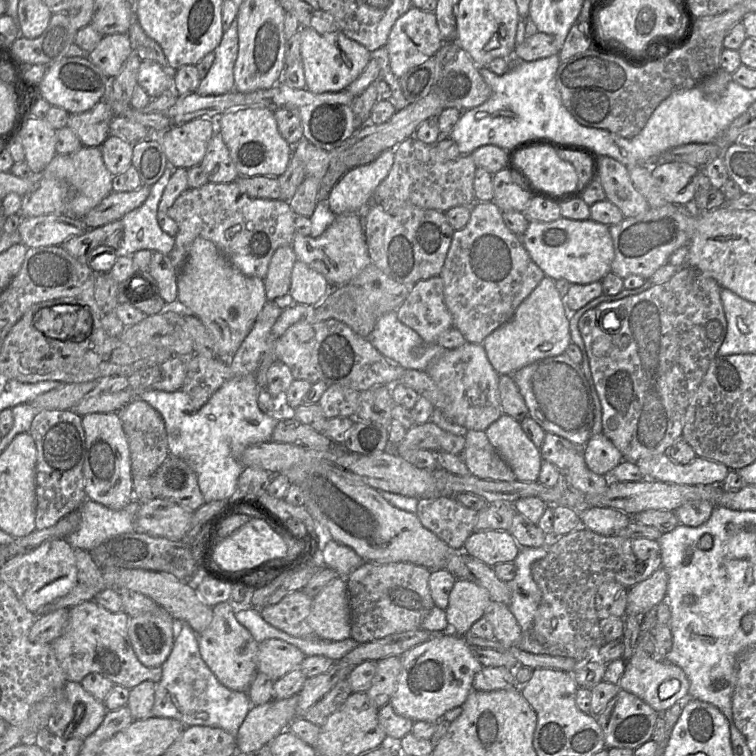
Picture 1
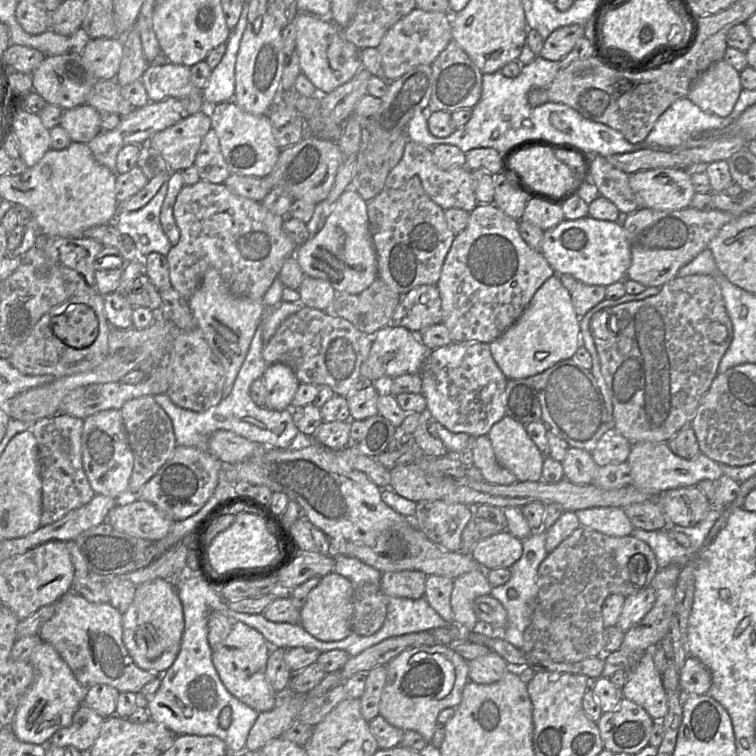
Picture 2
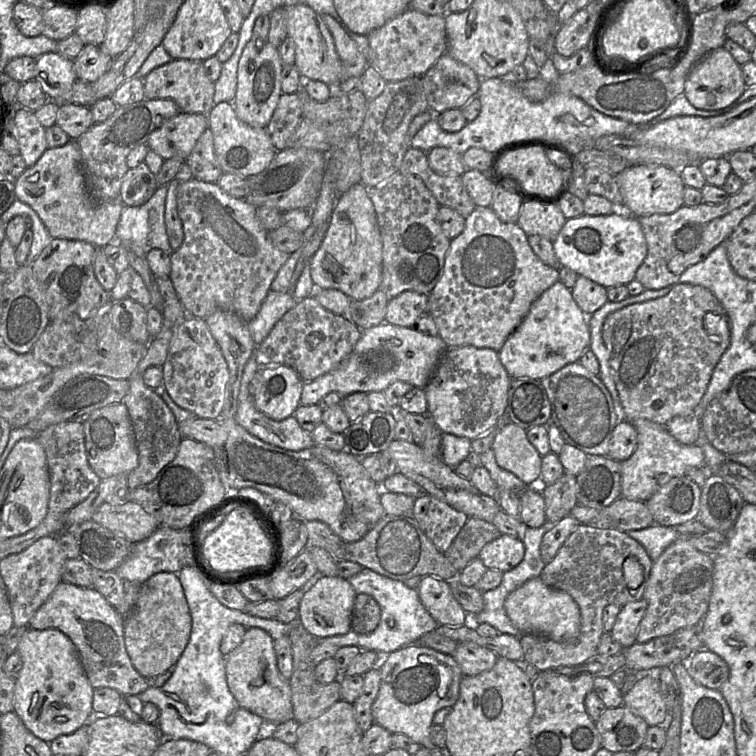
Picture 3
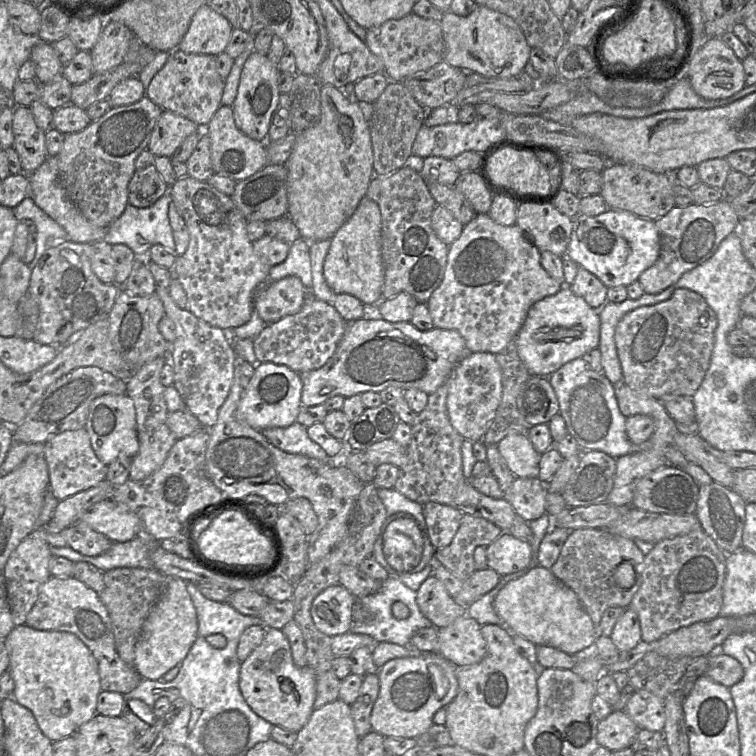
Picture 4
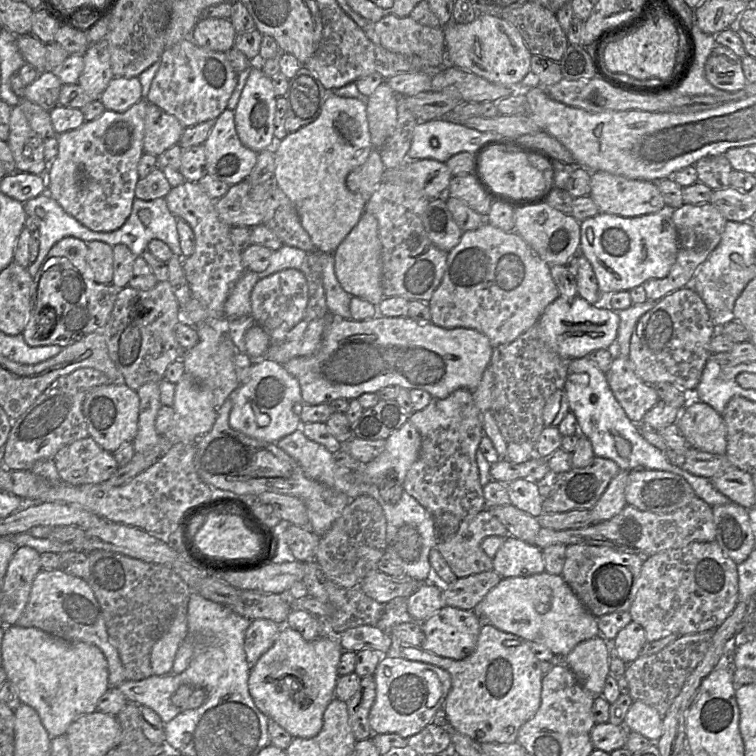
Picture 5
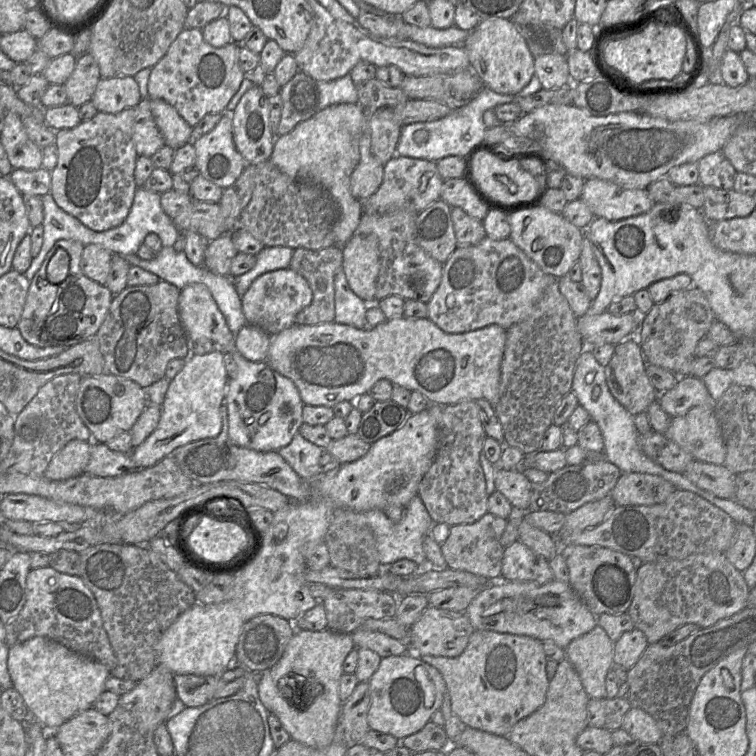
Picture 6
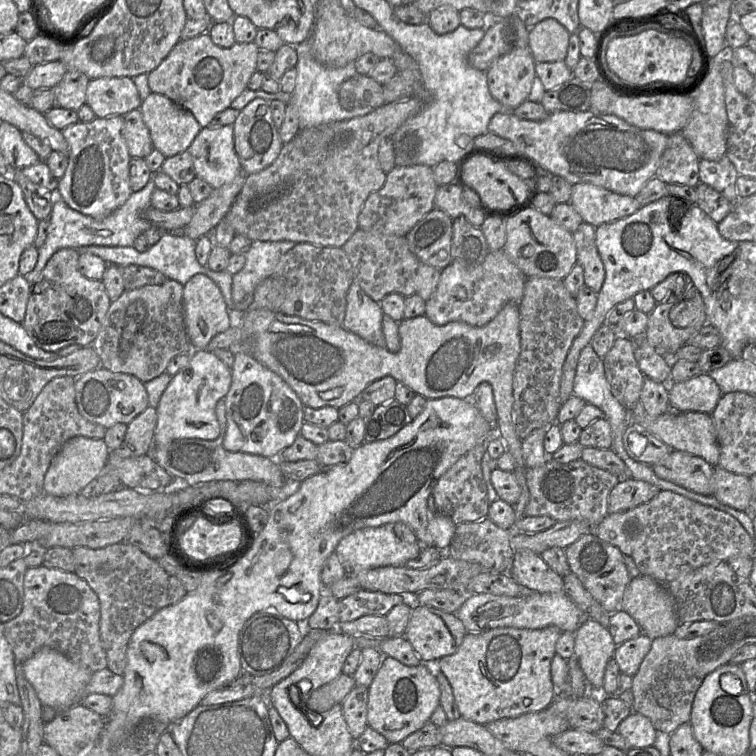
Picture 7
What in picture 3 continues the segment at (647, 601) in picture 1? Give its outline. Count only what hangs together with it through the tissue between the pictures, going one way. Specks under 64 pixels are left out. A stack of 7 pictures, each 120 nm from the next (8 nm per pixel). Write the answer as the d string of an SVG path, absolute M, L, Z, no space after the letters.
M644 599L627 603L621 608L611 634L623 648L629 648L637 643L637 631L646 608L647 602Z

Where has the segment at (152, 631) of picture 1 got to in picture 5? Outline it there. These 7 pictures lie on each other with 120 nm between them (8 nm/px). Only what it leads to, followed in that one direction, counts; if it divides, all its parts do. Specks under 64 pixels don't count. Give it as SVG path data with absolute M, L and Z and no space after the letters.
M180 609L167 630L154 644L151 651L151 668L153 675L171 673L176 653L182 642L188 637L187 612Z

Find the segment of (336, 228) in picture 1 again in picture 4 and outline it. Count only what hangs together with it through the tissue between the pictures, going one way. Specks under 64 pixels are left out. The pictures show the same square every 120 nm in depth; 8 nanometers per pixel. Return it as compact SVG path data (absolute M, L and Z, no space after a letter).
M369 197L361 199L352 216L331 238L324 260L323 276L333 292L353 295L365 306L376 306L383 299L381 213L378 204Z

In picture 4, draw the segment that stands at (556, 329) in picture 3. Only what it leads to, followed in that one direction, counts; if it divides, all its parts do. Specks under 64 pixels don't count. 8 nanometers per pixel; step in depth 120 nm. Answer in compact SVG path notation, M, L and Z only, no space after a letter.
M563 285L556 294L532 305L514 343L522 363L531 375L549 377L564 364L598 348L599 338L599 310L590 307L568 285Z

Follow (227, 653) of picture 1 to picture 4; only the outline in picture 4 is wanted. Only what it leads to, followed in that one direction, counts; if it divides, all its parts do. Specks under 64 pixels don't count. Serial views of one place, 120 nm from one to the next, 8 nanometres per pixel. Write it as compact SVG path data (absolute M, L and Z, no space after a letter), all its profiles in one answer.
M267 628L262 643L241 663L239 689L250 708L274 726L280 726L297 733L301 730L314 710L316 698L315 673L309 666L297 666L293 662L290 644L281 629Z

